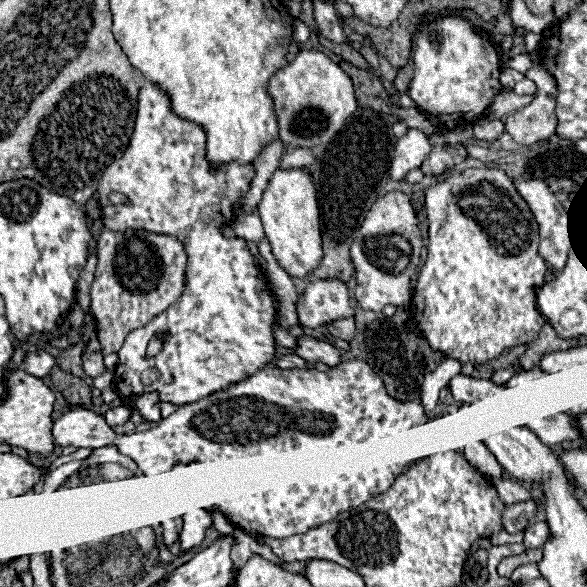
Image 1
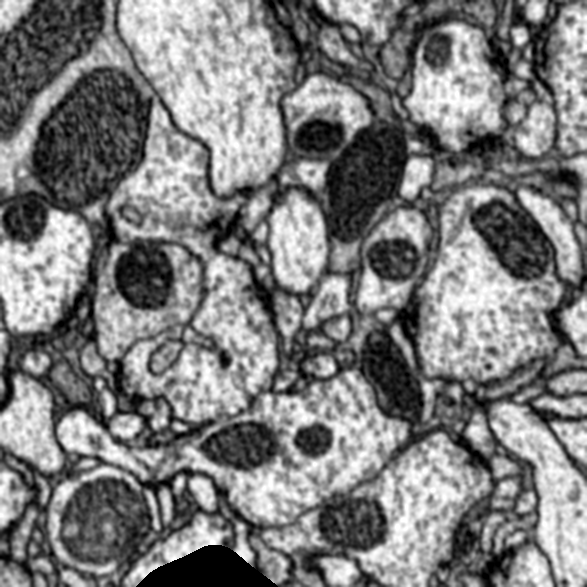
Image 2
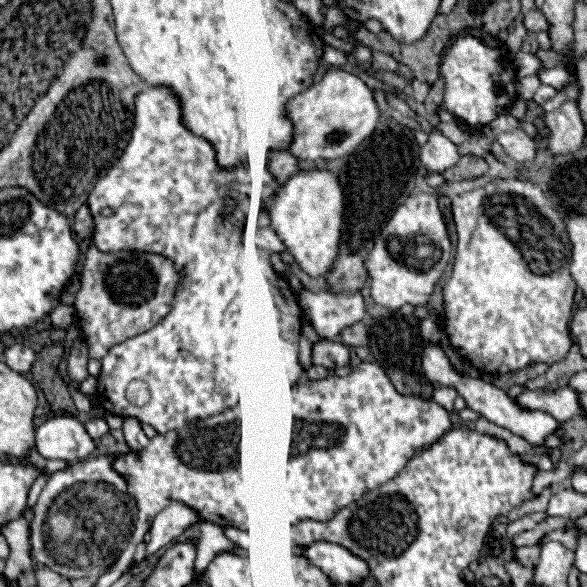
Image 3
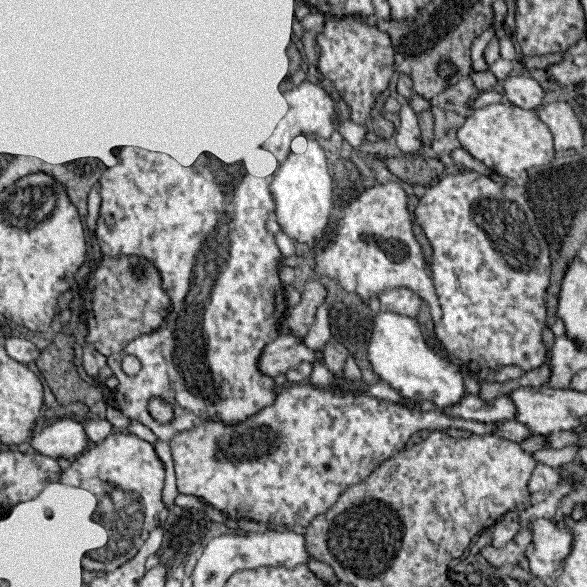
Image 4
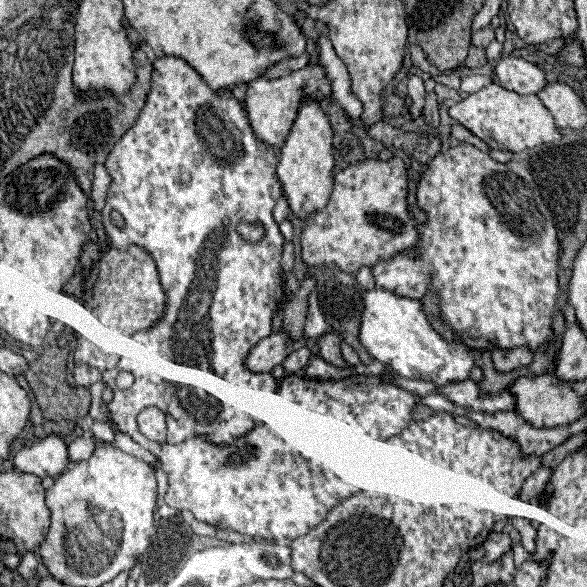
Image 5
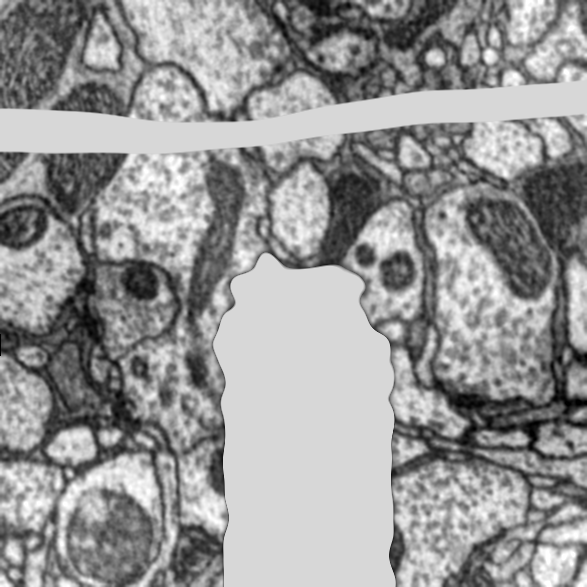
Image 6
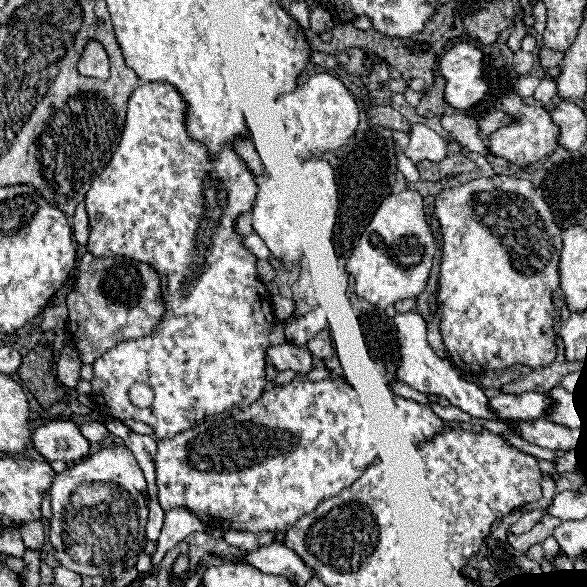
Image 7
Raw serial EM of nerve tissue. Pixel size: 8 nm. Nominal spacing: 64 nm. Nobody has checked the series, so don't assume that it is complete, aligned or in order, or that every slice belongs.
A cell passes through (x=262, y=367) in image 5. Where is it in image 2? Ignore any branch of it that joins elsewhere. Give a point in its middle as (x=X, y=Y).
(x=323, y=365)

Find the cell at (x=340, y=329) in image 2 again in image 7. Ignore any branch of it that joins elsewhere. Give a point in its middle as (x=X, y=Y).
(x=320, y=346)

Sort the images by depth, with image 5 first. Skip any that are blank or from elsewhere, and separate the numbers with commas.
5, 4, 6, 7, 3, 1, 2

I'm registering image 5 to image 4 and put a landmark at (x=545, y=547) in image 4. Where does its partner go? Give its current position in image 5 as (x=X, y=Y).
(x=534, y=559)

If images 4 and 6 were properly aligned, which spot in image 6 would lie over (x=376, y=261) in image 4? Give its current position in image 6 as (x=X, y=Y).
(x=373, y=281)

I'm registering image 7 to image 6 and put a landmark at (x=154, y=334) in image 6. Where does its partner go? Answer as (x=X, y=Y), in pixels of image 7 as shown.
(x=130, y=338)

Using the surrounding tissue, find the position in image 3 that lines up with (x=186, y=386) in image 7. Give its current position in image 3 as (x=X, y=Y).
(x=179, y=386)

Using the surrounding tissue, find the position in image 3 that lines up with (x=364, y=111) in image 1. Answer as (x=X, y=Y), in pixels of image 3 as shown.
(x=393, y=124)

